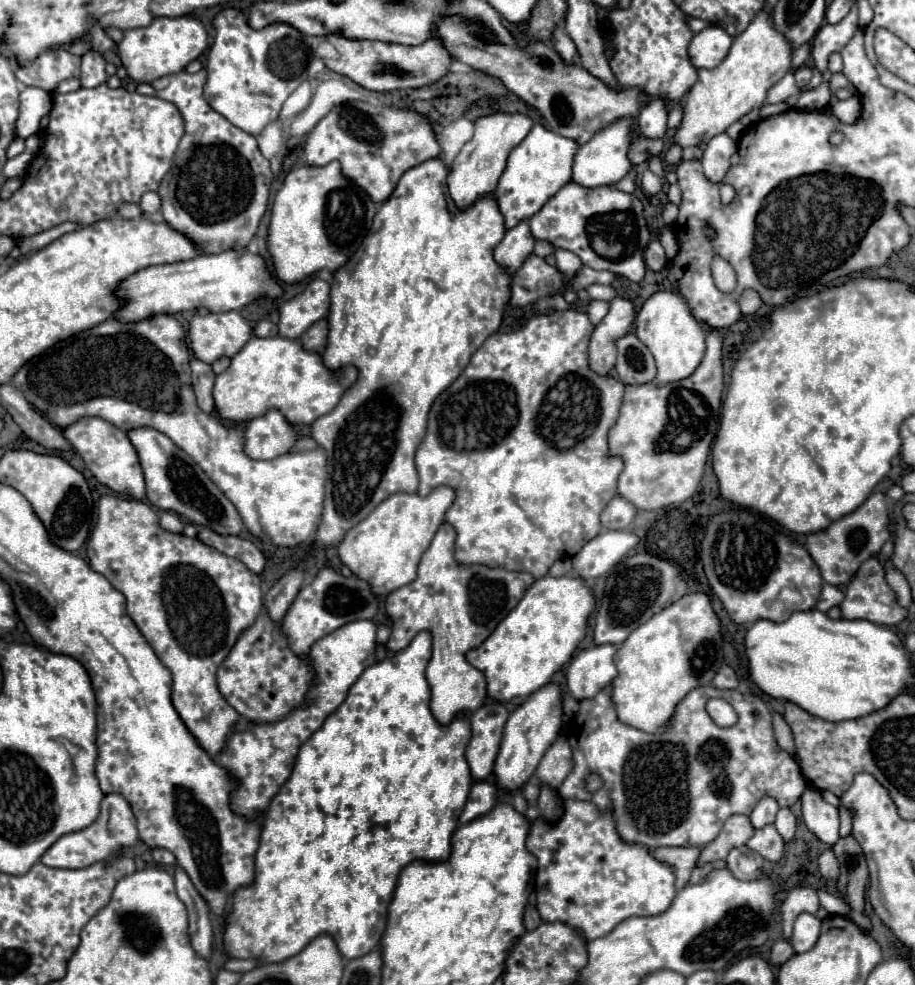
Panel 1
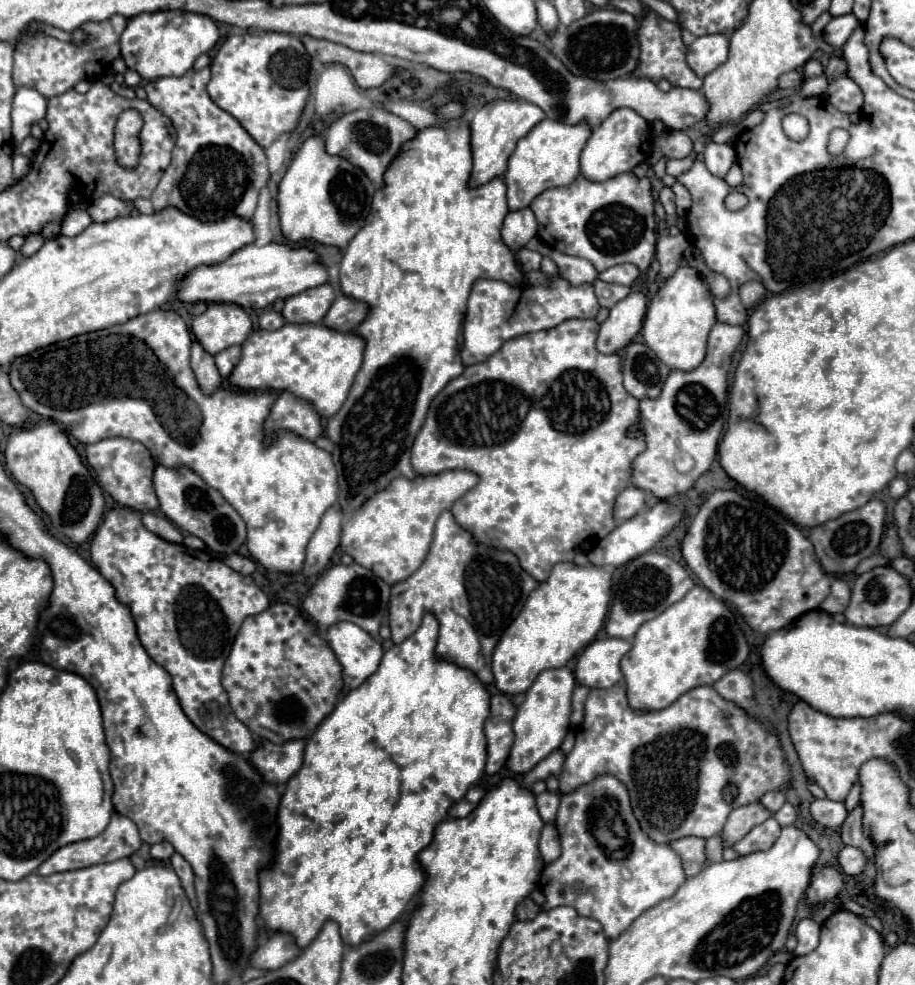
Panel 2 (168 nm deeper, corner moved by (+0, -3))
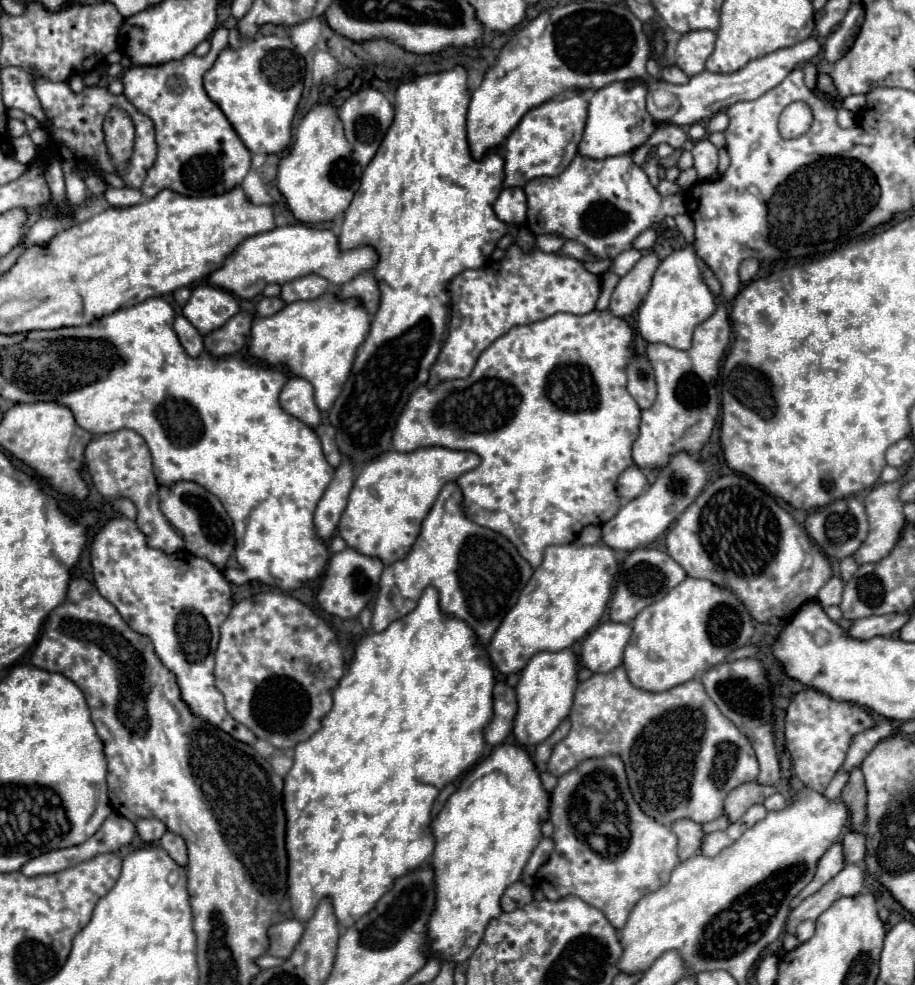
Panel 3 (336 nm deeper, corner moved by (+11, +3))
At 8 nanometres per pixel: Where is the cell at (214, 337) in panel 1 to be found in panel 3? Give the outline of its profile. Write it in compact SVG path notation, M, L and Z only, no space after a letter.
M210 284L198 286L182 308L184 318L188 318L202 336L208 336L208 332L214 332L216 328L222 328L238 312L240 306L236 298L230 292Z

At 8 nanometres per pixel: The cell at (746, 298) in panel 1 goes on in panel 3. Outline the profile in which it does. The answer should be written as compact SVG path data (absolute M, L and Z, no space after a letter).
M744 260L742 262L742 266L740 266L740 280L742 280L742 284L746 284L746 282L750 282L756 274L758 274L758 262L756 260Z

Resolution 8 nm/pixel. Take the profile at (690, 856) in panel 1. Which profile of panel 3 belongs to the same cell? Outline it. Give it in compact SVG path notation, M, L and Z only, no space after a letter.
M678 820L676 824L672 824L672 832L676 832L678 836L678 858L682 862L698 854L702 846L702 838L704 838L700 824L692 820Z

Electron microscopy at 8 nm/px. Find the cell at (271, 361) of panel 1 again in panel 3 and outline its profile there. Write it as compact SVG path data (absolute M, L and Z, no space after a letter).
M330 292L316 300L286 304L276 316L254 318L248 336L248 354L266 366L282 368L314 386L316 406L328 410L340 394L356 356L358 346L370 330L370 316L356 300L336 300Z

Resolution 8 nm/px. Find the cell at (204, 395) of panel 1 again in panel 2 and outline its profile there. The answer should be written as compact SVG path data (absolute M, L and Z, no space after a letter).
M197 340L191 346L191 368L205 394L211 394L221 384L221 376L217 372L213 356L209 352L205 352Z

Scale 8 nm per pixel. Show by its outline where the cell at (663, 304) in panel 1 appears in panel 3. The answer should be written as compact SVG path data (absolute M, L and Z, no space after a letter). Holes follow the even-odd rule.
M676 216L674 220L678 222L680 232L686 230L684 238L688 240L688 246L664 258L658 270L654 272L650 292L638 308L638 334L650 344L668 344L672 348L688 350L692 346L694 328L702 324L704 320L708 320L708 316L712 316L712 312L716 310L716 304L714 304L712 292L708 290L708 286L704 284L700 276L700 268L692 248L692 240L694 240L692 218ZM682 222L688 222L688 224L682 224Z

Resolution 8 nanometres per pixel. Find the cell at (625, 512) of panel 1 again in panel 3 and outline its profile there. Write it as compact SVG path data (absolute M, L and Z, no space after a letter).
M636 466L624 470L616 482L616 492L622 500L634 500L636 496L640 496L640 492L644 492L644 488L646 488L646 478L642 470Z

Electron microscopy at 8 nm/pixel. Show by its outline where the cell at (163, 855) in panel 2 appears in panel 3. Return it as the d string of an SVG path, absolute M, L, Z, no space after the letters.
M148 818L148 820L138 820L136 822L136 828L138 828L138 836L148 842L148 844L158 844L162 834L166 832L166 826L156 820L156 818Z

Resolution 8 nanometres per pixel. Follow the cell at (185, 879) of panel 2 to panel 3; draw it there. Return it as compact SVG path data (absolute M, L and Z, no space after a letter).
M166 832L162 838L160 838L160 846L172 856L172 860L178 864L178 866L186 866L188 862L188 856L186 856L186 844L180 836L172 834L172 832Z

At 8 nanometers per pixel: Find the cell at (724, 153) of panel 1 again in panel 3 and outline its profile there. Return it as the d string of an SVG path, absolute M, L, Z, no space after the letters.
M700 140L692 148L694 156L694 166L698 170L698 182L710 180L710 176L718 170L718 148L708 140Z

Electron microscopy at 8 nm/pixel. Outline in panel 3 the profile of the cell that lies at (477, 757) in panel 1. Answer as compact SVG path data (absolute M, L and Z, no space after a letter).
M498 682L494 686L494 716L490 724L484 728L484 738L488 746L502 744L508 738L516 714L516 694L506 682Z

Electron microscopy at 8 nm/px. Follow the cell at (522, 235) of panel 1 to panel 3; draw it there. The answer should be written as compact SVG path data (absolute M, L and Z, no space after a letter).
M504 188L498 200L494 202L496 216L510 224L510 226L522 226L526 222L526 196L522 188Z

